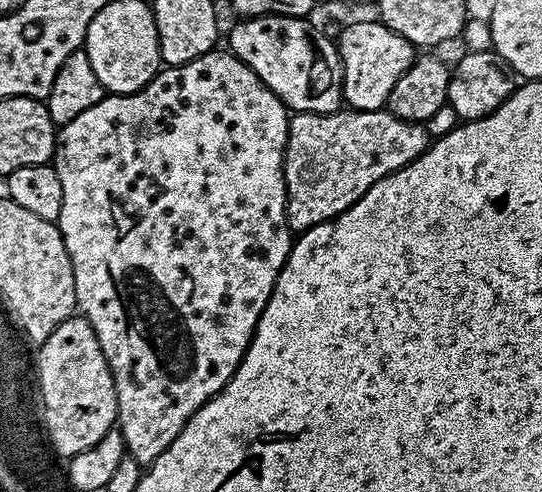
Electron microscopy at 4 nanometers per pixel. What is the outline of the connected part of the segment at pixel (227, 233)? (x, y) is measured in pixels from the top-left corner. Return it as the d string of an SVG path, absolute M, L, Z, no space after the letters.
M215 49L179 67L159 70L147 87L131 95L107 94L92 109L84 109L80 117L61 124L56 135L52 166L64 189L64 205L56 220L64 237L76 285L77 310L92 325L100 341L100 349L114 374L114 388L118 402L117 430L122 432L129 458L149 465L176 441L186 422L198 409L236 373L256 325L272 297L272 289L286 264L292 246L290 222L286 219L286 142L290 115L285 105L229 50Z

